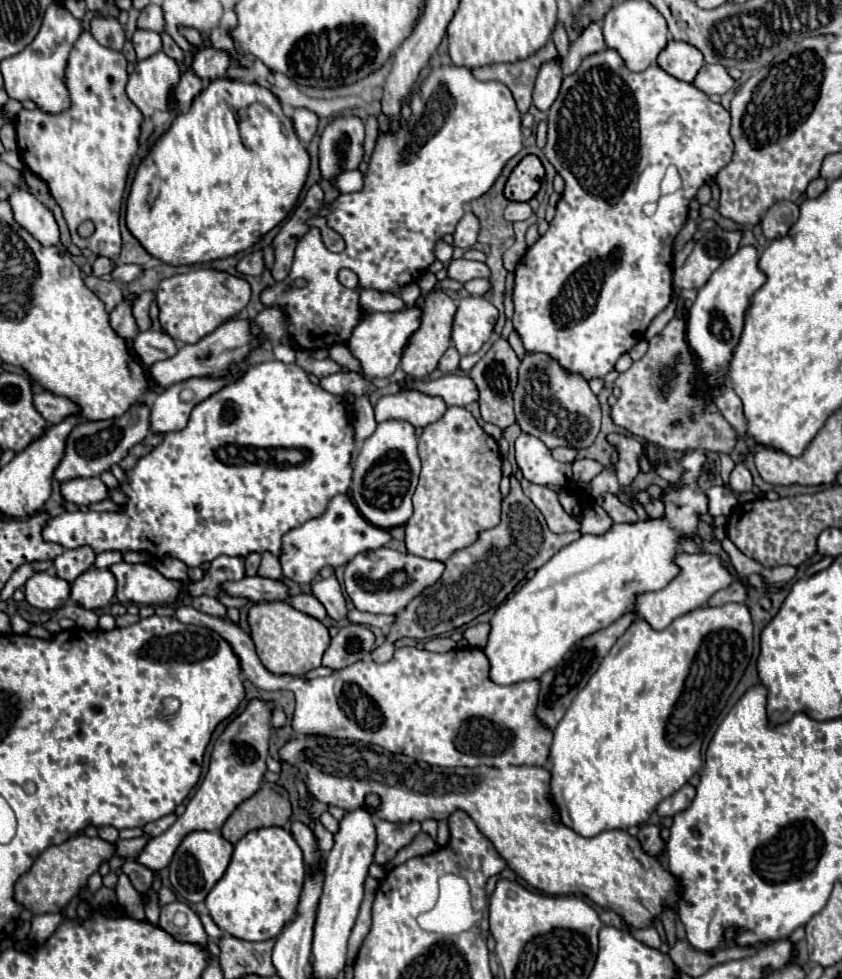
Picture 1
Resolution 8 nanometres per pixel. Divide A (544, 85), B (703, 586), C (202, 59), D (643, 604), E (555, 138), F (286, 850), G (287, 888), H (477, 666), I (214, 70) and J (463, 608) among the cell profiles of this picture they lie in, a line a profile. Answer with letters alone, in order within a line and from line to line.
A
B D
C I
E
F G
H
J

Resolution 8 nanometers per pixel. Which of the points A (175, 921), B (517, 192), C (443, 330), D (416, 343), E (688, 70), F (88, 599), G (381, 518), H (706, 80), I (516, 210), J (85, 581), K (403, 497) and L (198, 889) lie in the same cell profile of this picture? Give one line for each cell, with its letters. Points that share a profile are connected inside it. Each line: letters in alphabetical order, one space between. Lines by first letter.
A
B
C D
E
F J
G K
H
I
L

